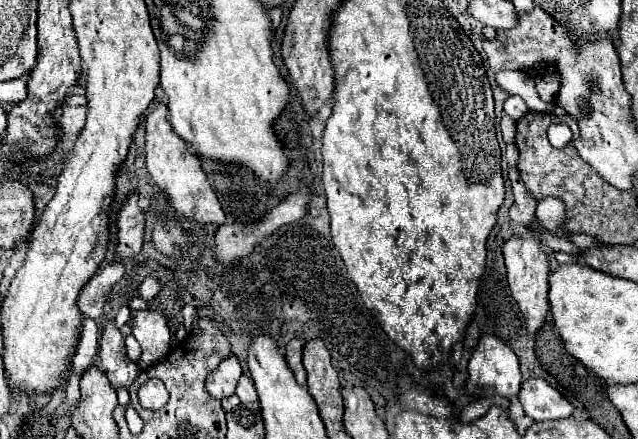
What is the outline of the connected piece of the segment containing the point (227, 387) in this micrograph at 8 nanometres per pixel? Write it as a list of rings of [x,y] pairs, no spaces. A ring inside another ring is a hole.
[[[229,355],[225,357],[217,369],[205,379],[205,389],[211,397],[215,399],[223,399],[223,397],[229,397],[235,393],[235,385],[239,381],[239,377],[243,375],[241,371],[241,365],[237,361],[237,357]]]

